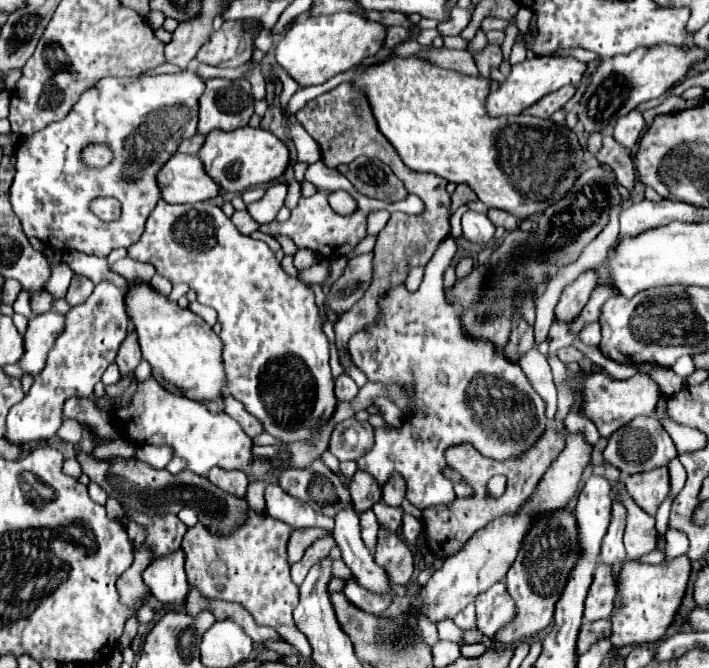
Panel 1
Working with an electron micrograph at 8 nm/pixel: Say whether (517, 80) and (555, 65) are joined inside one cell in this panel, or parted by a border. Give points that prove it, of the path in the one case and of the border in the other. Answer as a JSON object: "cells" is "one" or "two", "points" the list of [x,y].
{"cells":"one","points":[[541,72]]}

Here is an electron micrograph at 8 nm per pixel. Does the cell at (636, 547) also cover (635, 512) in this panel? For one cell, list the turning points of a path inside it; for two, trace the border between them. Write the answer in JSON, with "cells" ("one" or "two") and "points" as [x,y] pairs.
{"cells":"one","points":[[640,530]]}

